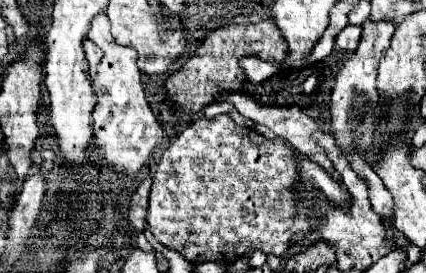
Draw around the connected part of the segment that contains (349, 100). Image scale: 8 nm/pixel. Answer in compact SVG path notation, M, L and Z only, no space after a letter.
M365 22L363 24L363 38L359 42L359 48L355 54L351 54L341 72L337 74L335 86L331 90L331 102L329 102L329 114L331 114L331 134L335 138L337 148L341 150L341 154L347 158L347 162L351 164L351 168L357 172L359 178L363 178L369 186L369 198L373 204L373 210L381 216L381 218L389 218L393 214L393 196L391 192L383 186L381 178L377 176L377 172L371 168L371 164L367 162L367 154L373 150L373 142L375 142L375 122L377 122L377 114L373 110L373 106L379 102L377 96L377 88L375 88L375 76L377 76L377 68L379 68L379 60L383 58L385 50L389 48L391 36L395 32L395 24L393 22Z

